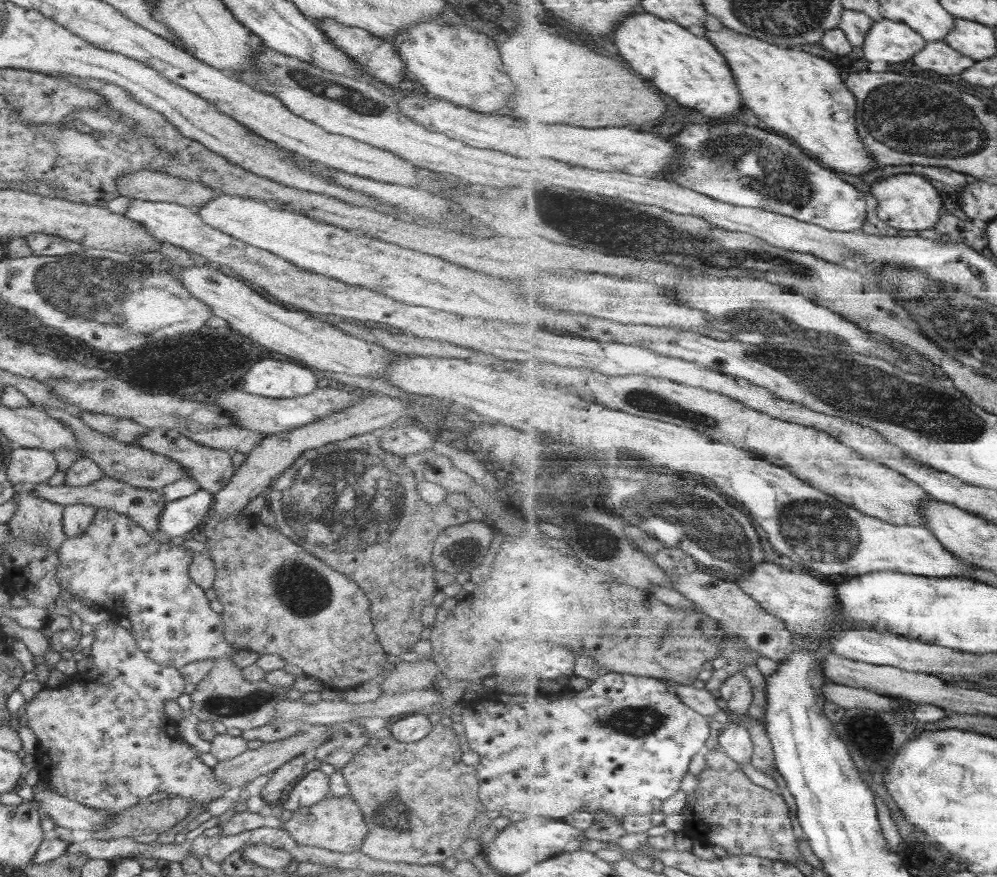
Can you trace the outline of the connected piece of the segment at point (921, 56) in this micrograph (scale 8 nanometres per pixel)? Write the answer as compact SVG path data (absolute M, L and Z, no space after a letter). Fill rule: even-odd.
M929 41L927 48L916 54L912 61L922 69L933 70L944 75L963 74L977 62L946 41Z

